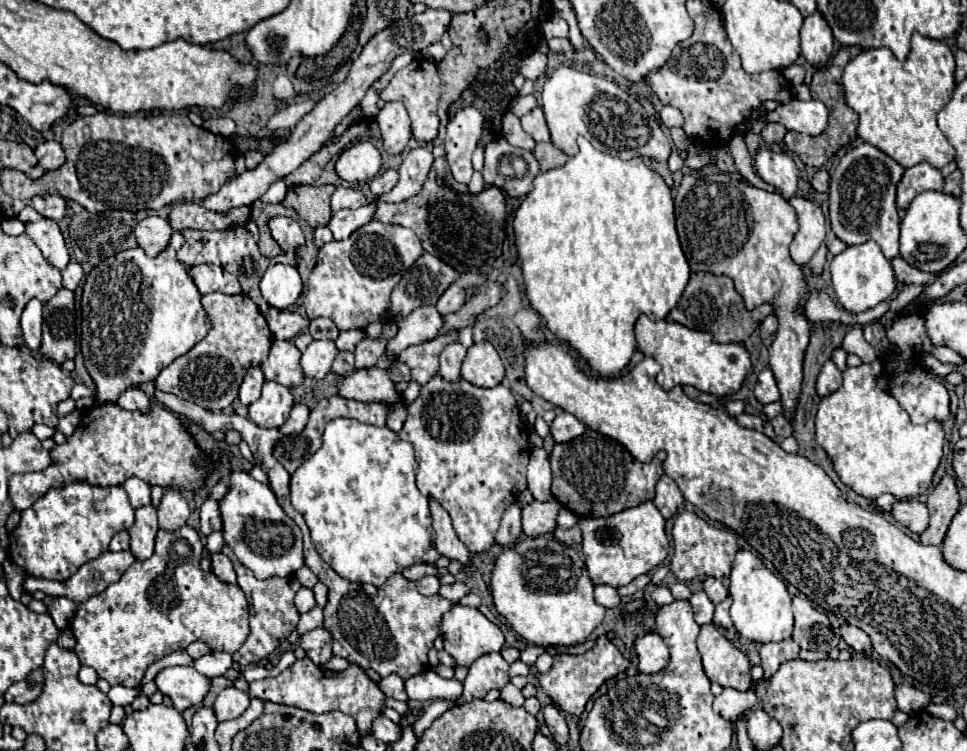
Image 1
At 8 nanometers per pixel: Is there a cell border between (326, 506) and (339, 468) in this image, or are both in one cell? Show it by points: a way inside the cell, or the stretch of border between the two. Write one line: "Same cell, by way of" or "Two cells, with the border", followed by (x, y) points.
Same cell, by way of (334, 500)

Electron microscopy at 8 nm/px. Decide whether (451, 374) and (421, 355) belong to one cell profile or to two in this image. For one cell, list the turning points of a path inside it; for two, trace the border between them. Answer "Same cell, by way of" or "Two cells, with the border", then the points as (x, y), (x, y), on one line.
Two cells, with the border (438, 374), (440, 369), (441, 351), (443, 351), (443, 349), (445, 349), (445, 347), (447, 347), (449, 343), (458, 342)

